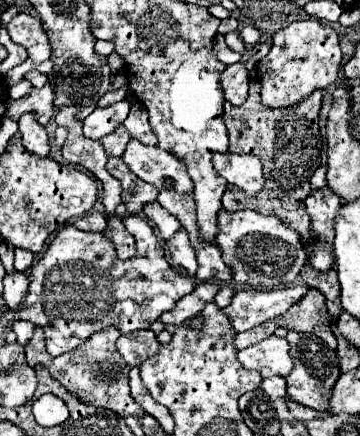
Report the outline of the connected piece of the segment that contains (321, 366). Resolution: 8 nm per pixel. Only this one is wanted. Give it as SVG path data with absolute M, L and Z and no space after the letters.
M289 331L287 341L291 345L291 357L293 357L293 371L287 379L287 397L291 397L295 403L305 405L309 409L317 411L329 411L329 395L341 375L339 371L339 359L333 349L329 349L317 335L313 333L297 333Z

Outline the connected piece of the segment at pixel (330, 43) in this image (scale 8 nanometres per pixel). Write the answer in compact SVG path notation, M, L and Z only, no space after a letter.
M315 19L297 21L273 35L271 51L257 63L257 77L263 87L261 103L267 107L287 107L299 103L315 89L323 89L337 79L341 65L339 37L331 25Z

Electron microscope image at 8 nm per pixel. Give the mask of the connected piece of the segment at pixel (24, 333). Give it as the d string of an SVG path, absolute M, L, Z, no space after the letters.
M15 321L13 323L13 331L17 333L17 341L21 345L25 345L29 339L31 339L31 333L33 333L35 325L33 323L27 323L27 321Z

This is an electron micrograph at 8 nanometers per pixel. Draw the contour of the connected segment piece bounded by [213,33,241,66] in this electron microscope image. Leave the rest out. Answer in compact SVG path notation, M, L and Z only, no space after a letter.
M220 33L216 35L213 50L216 52L219 61L227 66L237 63L241 59L241 55L239 53L228 48L225 43L225 36Z

